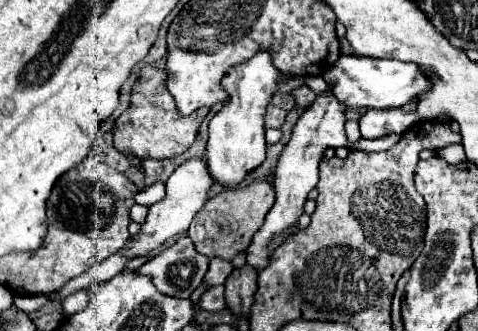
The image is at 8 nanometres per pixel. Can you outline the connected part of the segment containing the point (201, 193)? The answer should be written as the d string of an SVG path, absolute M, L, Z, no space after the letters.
M190 158L184 164L180 164L166 182L166 198L162 198L160 202L150 206L150 212L148 212L146 222L142 224L142 230L134 236L134 242L128 244L122 252L126 252L132 258L138 258L146 252L154 252L156 248L160 248L164 242L168 242L176 234L186 234L194 214L206 204L208 190L212 184L214 184L214 178L208 172L206 160Z

